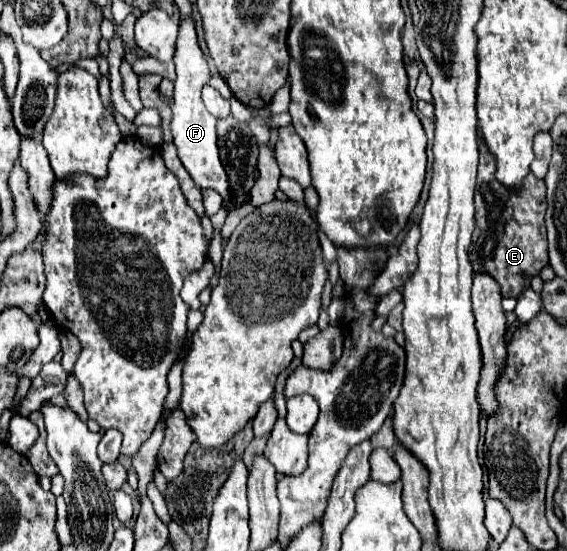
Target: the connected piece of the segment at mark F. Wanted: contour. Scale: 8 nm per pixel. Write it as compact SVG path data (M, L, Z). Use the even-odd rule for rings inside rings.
M187 18L179 24L179 38L177 38L177 52L175 52L175 66L177 66L177 80L173 88L173 122L171 122L171 132L173 132L173 143L177 148L179 160L183 162L185 170L191 174L195 184L199 188L212 188L223 196L222 207L217 214L210 216L212 226L221 230L226 216L227 209L232 205L229 180L225 176L225 168L220 159L217 145L216 124L217 118L211 116L201 100L201 88L207 84L211 72L209 64L197 44L197 34L193 20Z

